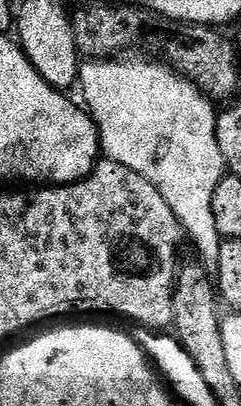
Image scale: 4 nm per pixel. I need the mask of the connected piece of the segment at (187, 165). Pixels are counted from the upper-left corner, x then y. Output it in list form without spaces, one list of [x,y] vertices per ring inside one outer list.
[[[91,59],[86,63],[80,64],[79,75],[77,78],[78,88],[83,88],[83,97],[86,108],[91,114],[91,118],[95,121],[95,126],[99,129],[99,143],[102,152],[106,154],[110,160],[121,163],[125,167],[129,167],[133,171],[137,171],[137,175],[141,175],[145,179],[149,179],[149,183],[153,183],[153,187],[157,187],[157,191],[161,191],[161,195],[165,199],[165,203],[169,203],[169,207],[173,211],[173,215],[179,217],[179,222],[183,224],[183,230],[189,241],[199,248],[198,260],[204,269],[211,271],[218,266],[219,263],[219,246],[221,238],[217,231],[217,223],[214,222],[214,213],[211,210],[214,192],[217,191],[218,184],[221,183],[225,176],[225,162],[221,155],[221,147],[217,143],[217,131],[215,130],[215,118],[217,109],[214,109],[212,98],[206,93],[202,93],[192,81],[185,77],[179,76],[170,65],[160,63],[155,59],[147,59],[151,61],[119,61],[120,59]]]

